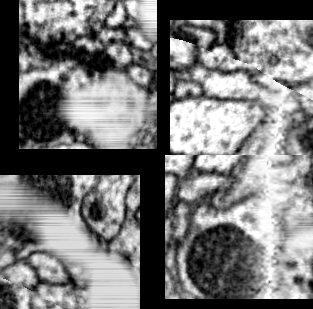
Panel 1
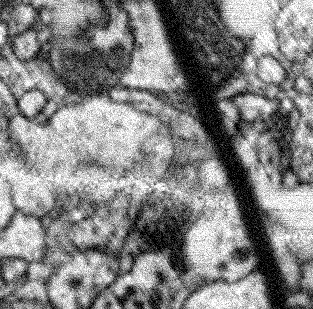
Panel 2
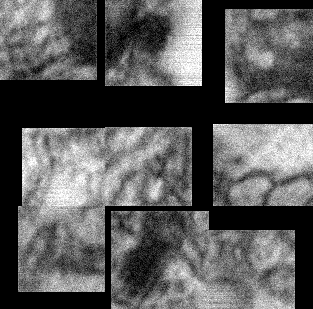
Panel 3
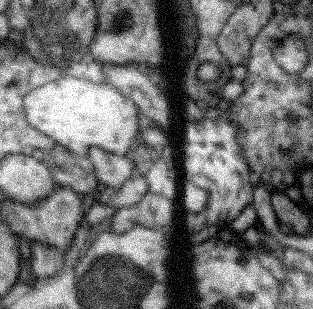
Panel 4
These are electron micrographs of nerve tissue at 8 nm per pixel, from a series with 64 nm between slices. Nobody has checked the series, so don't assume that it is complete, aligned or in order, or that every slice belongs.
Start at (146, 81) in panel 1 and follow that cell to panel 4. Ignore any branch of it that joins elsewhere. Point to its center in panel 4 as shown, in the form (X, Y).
(299, 261)

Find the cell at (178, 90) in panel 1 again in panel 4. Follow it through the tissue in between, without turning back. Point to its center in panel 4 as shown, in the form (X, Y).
(88, 70)

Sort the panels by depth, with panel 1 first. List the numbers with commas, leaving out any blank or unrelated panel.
1, 4, 3, 2

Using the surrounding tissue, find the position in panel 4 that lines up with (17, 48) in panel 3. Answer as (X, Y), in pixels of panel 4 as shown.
(242, 84)

